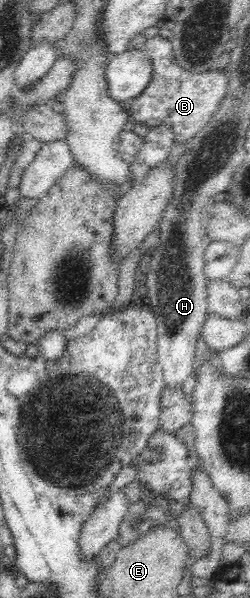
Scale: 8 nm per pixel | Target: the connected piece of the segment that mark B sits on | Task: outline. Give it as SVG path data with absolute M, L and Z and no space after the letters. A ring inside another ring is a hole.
M155 35L145 41L143 50L152 61L153 71L150 83L130 101L130 120L144 123L148 127L158 127L165 123L171 129L178 145L186 144L208 125L222 99L228 95L228 68L208 70L205 74L187 71L176 62L173 45L166 37Z

